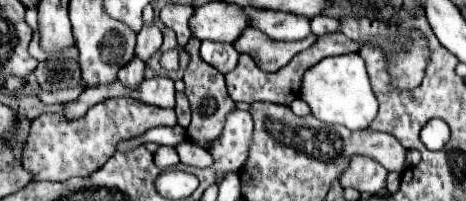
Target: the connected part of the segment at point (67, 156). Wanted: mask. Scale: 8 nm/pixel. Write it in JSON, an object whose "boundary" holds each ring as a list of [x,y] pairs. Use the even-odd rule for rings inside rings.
{"boundary":[[[119,97],[93,105],[81,119],[65,119],[57,113],[39,115],[29,129],[29,141],[23,149],[23,167],[33,173],[33,181],[65,181],[71,177],[87,177],[99,169],[113,153],[119,141],[139,137],[151,127],[177,123],[173,109],[151,107],[141,101]]]}

